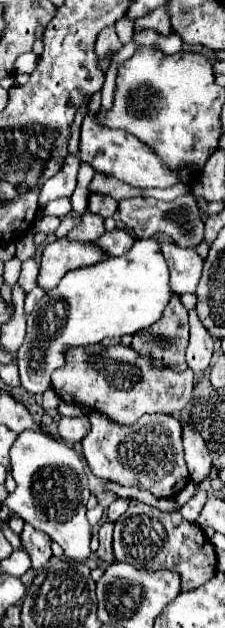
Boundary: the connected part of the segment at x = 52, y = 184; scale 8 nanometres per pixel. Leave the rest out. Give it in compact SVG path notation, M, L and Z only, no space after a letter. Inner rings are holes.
M80 150L76 152L76 156L68 156L62 174L52 176L40 190L40 206L46 208L48 202L58 200L58 198L70 198L74 188L76 188L76 174L80 168Z

